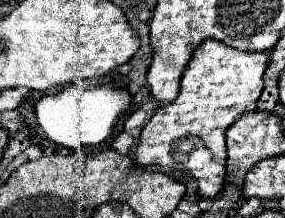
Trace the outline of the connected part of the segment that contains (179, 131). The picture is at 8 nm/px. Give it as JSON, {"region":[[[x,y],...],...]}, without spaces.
{"region":[[[213,38],[203,40],[183,72],[179,96],[163,104],[143,128],[135,152],[137,164],[157,164],[189,172],[199,182],[199,196],[215,198],[223,188],[227,172],[225,130],[257,104],[263,92],[267,58],[267,52],[241,52]]]}

